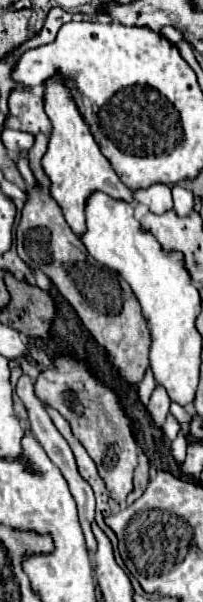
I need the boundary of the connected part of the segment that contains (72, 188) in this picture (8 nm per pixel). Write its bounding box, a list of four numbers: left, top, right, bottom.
[41,71,133,235]

